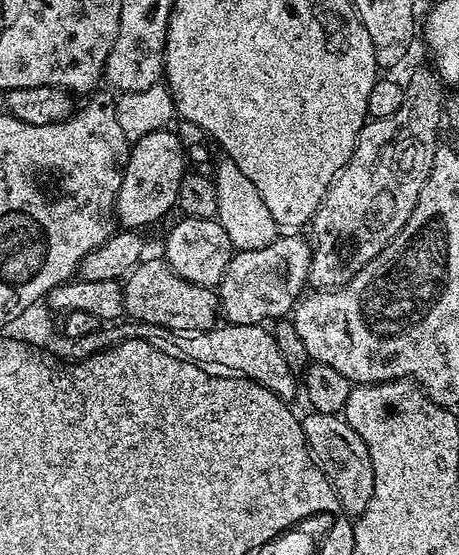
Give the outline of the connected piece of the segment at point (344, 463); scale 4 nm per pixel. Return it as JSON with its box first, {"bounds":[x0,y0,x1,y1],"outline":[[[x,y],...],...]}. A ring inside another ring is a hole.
{"bounds":[301,412,375,516],"outline":[[[309,412],[306,415],[301,418],[301,427],[305,433],[305,443],[309,445],[309,453],[321,469],[321,477],[329,481],[329,489],[337,497],[338,507],[346,515],[359,516],[369,509],[371,496],[375,492],[375,472],[367,444],[363,444],[359,432],[355,432],[355,428],[351,428],[341,414]]]}

